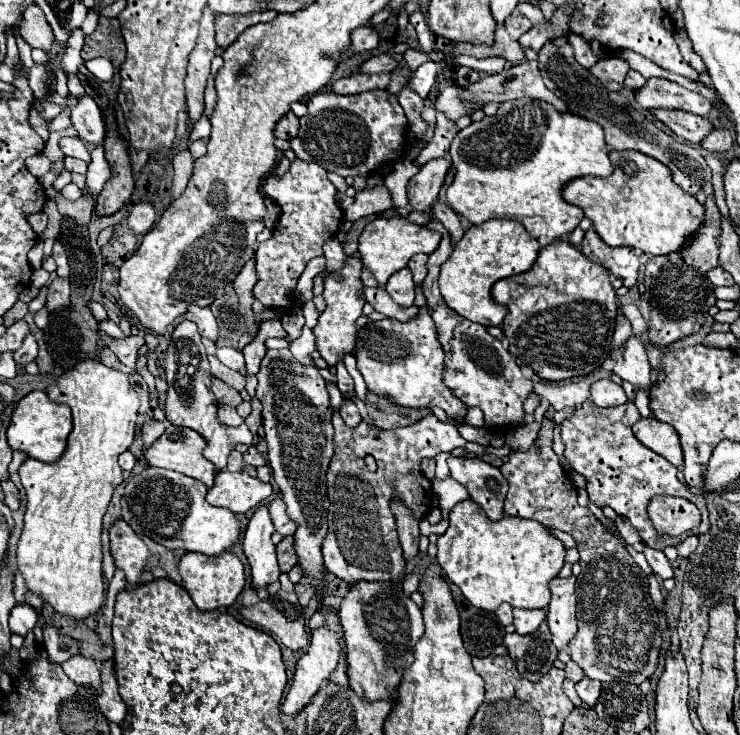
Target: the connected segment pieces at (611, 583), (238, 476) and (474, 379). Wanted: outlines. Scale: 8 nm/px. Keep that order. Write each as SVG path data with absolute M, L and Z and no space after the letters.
M543 419L541 431L535 443L527 451L511 451L509 459L501 465L501 473L509 481L509 493L505 497L505 513L525 519L535 519L545 527L553 527L559 531L567 531L577 541L577 549L581 555L581 575L577 577L577 621L579 631L569 641L571 659L583 667L589 679L597 681L631 681L635 685L649 679L657 667L657 657L661 649L661 629L657 607L649 595L647 575L637 569L635 561L627 553L623 545L619 545L617 537L613 537L595 515L587 513L587 507L577 503L577 489L569 481L567 473L559 465L557 453L551 449L553 445L553 421Z
M219 471L215 485L207 493L207 501L215 507L227 507L233 513L247 513L259 507L271 495L271 485L247 473Z
M431 213L431 221L427 223L429 229L441 233L441 245L435 249L435 253L429 255L429 275L423 281L423 293L427 297L429 309L433 311L433 321L439 331L439 341L443 343L443 349L447 353L447 371L443 373L445 385L467 405L467 407L479 407L485 413L485 421L497 429L497 427L509 427L519 425L523 421L523 401L533 391L533 383L525 379L519 371L519 365L515 363L515 357L501 345L499 339L491 337L487 329L479 323L463 319L459 313L451 311L447 303L443 303L443 295L439 291L439 267L447 261L453 247L449 241L449 233L443 227L443 223L437 221L437 217Z

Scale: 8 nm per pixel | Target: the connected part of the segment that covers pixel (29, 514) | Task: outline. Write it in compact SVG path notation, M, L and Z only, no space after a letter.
M95 359L79 363L73 371L51 381L47 395L55 403L65 403L73 411L73 431L67 441L67 449L55 463L43 463L27 459L19 477L27 495L25 525L17 543L17 571L23 575L27 591L49 603L59 615L75 621L85 621L97 615L105 601L103 585L103 555L101 555L101 521L107 511L113 489L123 481L117 457L131 447L137 431L139 399L127 381L127 375L101 365Z

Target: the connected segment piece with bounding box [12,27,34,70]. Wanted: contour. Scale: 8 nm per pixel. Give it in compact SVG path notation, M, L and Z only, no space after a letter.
M13 27L12 30L15 34L20 59L24 63L25 67L29 70L34 66L34 61L31 56L31 47L21 37L21 33L17 27Z

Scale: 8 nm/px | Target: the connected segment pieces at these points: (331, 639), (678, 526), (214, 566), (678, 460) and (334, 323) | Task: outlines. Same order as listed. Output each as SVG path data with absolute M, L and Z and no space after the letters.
M327 627L313 631L309 649L299 657L295 667L293 685L285 697L283 713L293 717L303 711L307 703L317 695L323 681L329 679L331 671L339 661L339 637Z
M655 495L647 507L649 519L659 533L679 537L699 527L701 515L699 509L687 499Z
M185 553L179 561L179 573L183 577L183 587L189 591L191 599L201 611L229 607L245 587L243 563L233 553L223 553L217 557L203 553Z
M647 417L647 419L639 419L633 425L633 433L645 447L663 455L671 465L679 467L683 463L679 435L671 425L659 421L655 417Z
M347 257L343 267L339 271L333 271L327 275L325 279L325 303L327 309L319 315L319 323L313 329L315 333L315 345L317 351L321 353L321 357L329 363L335 365L337 359L347 353L347 351L355 351L355 339L357 339L357 329L355 329L355 321L361 317L363 313L363 281L361 281L361 259L359 257Z

